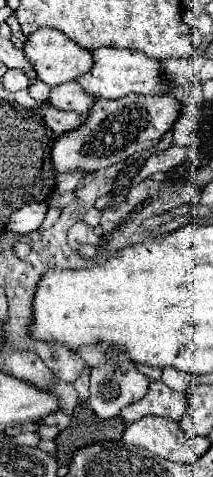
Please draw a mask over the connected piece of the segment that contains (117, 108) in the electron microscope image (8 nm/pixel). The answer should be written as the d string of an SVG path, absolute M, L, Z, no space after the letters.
M129 94L117 100L97 100L85 124L77 130L59 136L53 144L53 168L55 172L69 172L69 170L83 170L95 172L107 166L113 166L137 152L149 150L155 146L165 132L169 132L175 120L181 114L183 104L175 100L173 94L161 96L141 96Z

